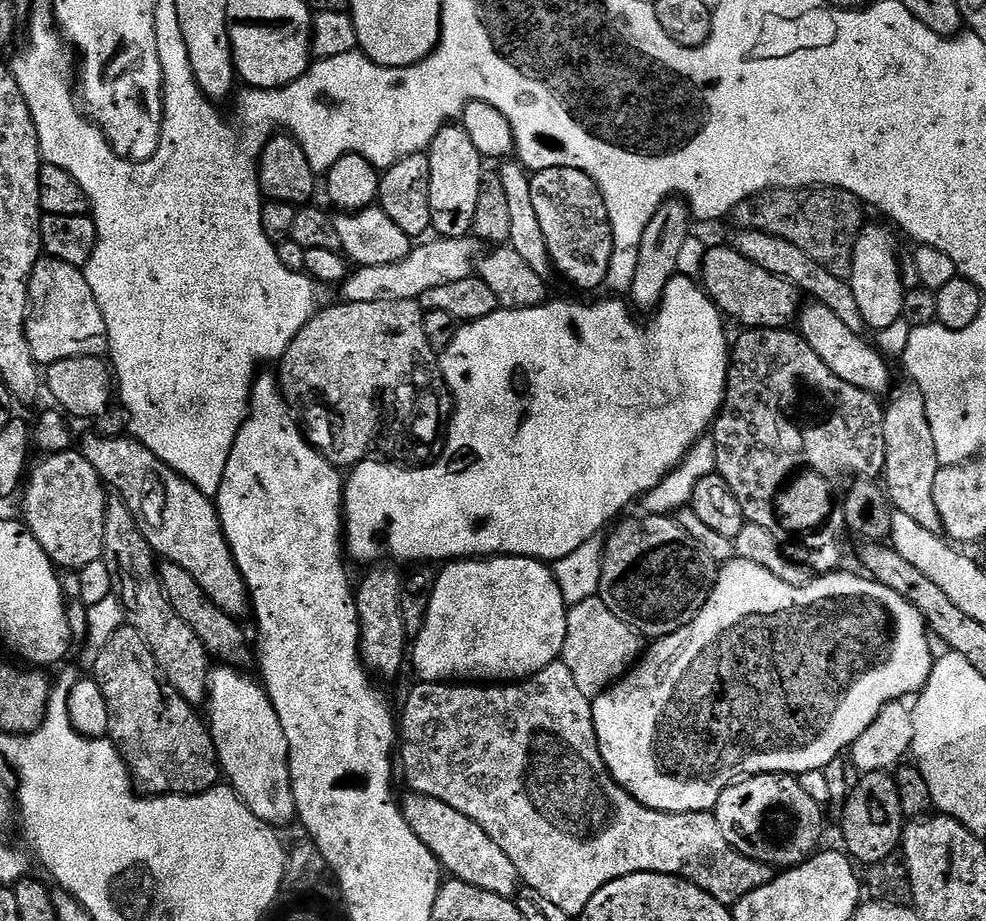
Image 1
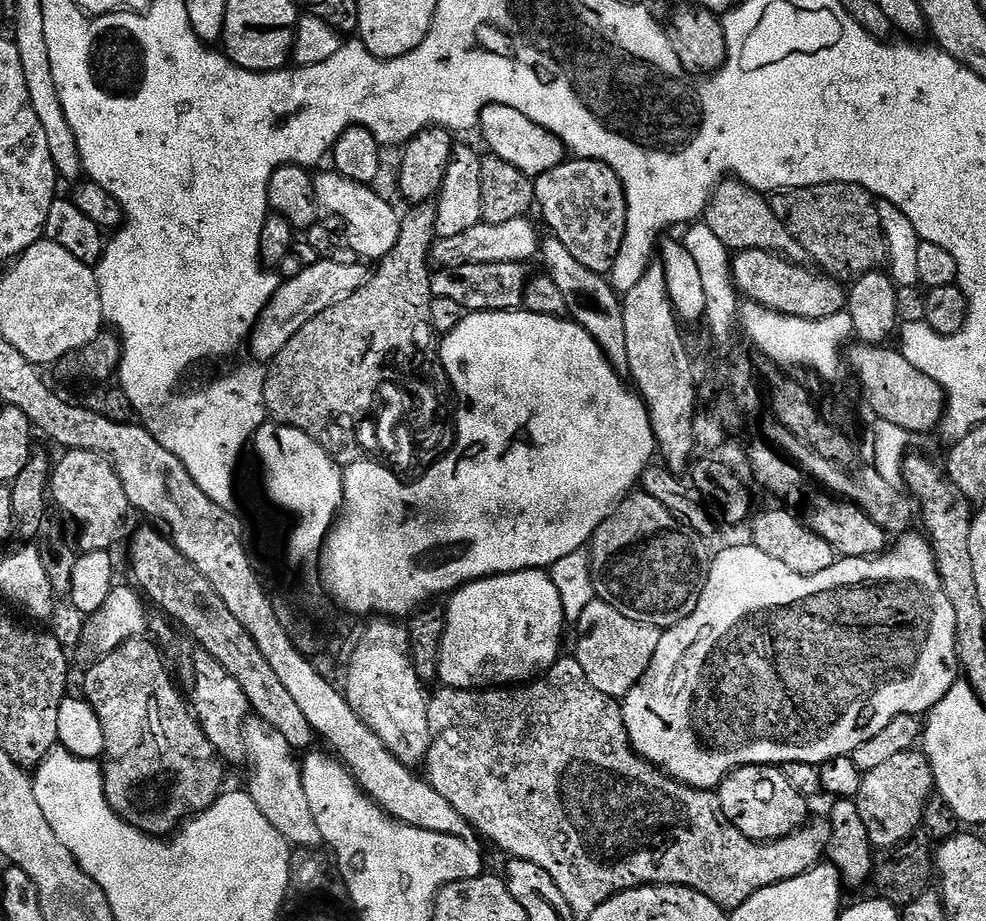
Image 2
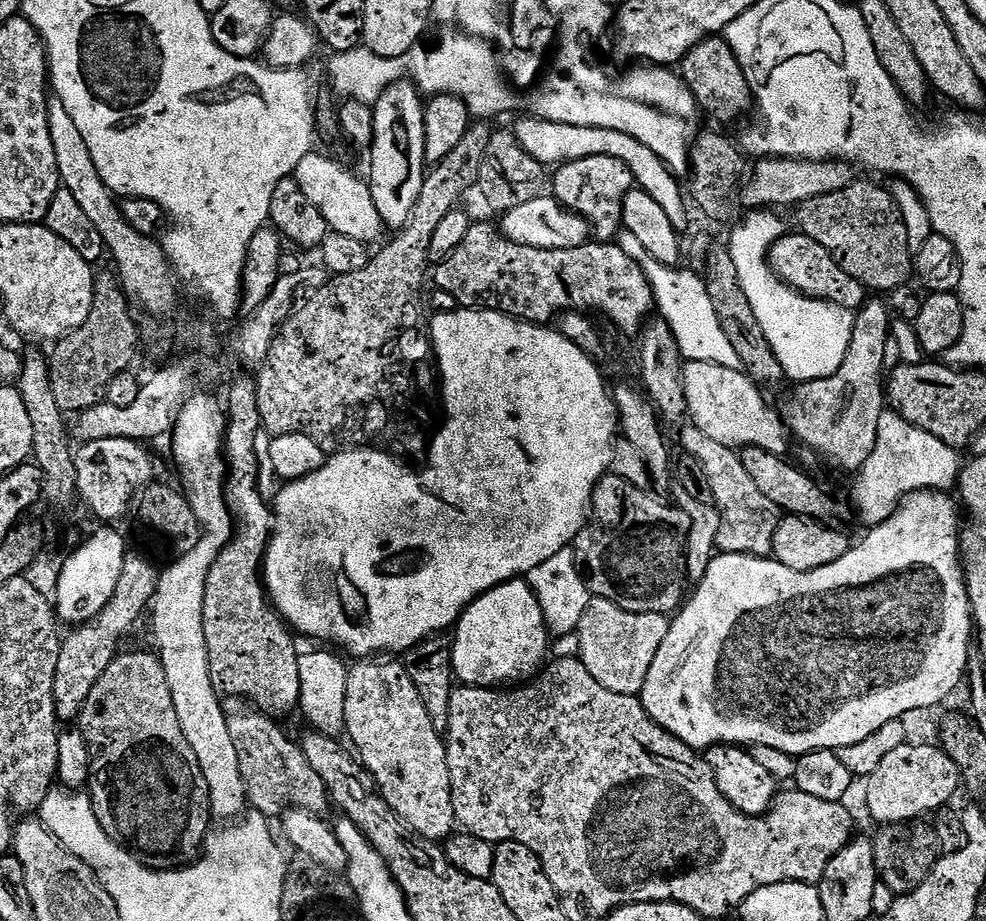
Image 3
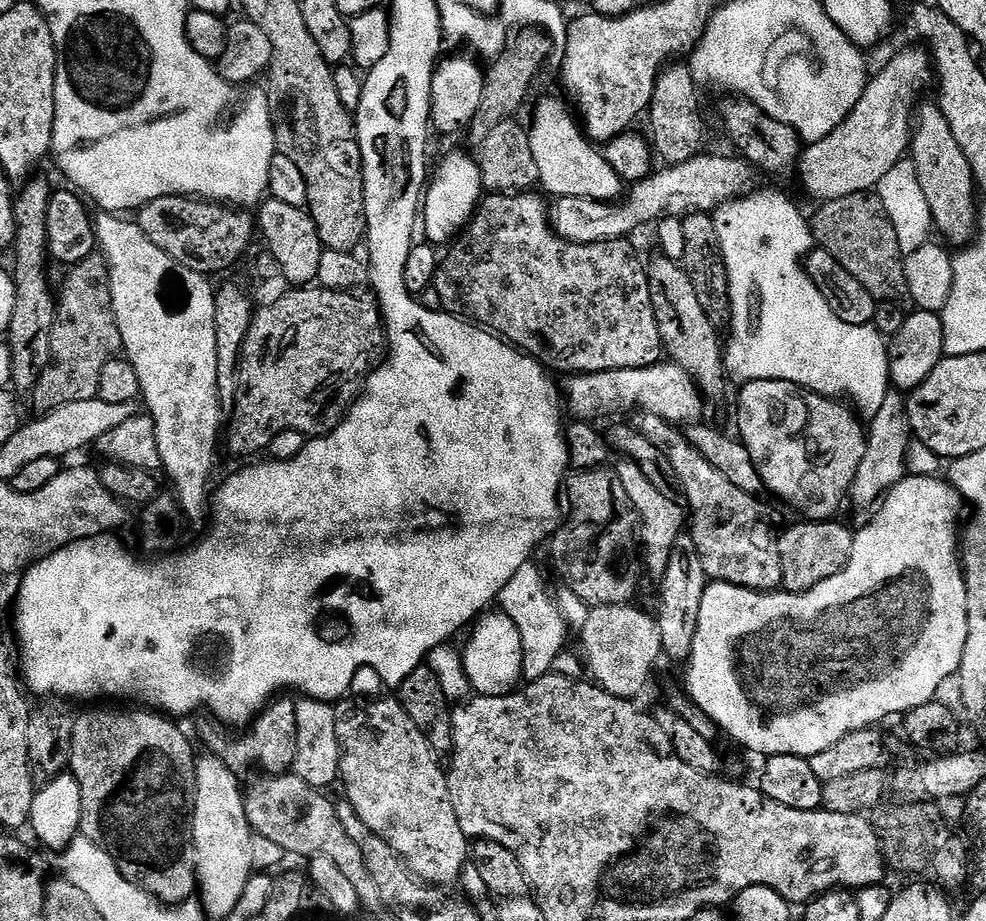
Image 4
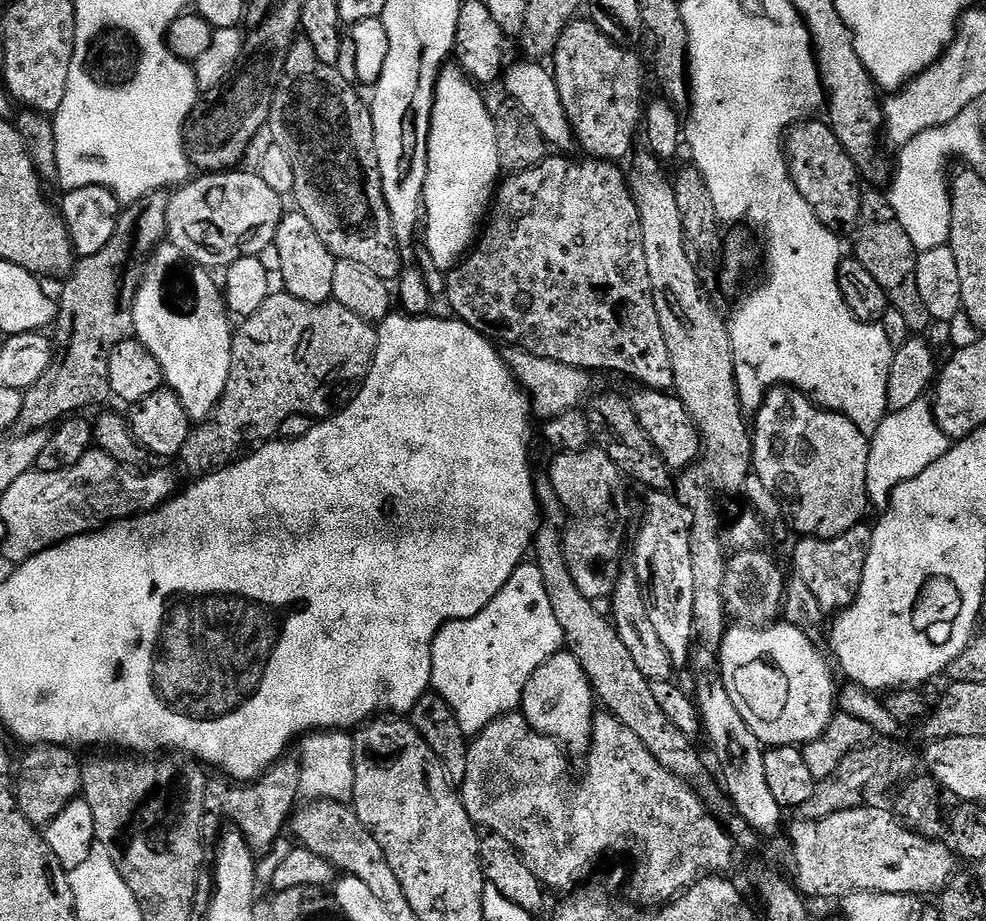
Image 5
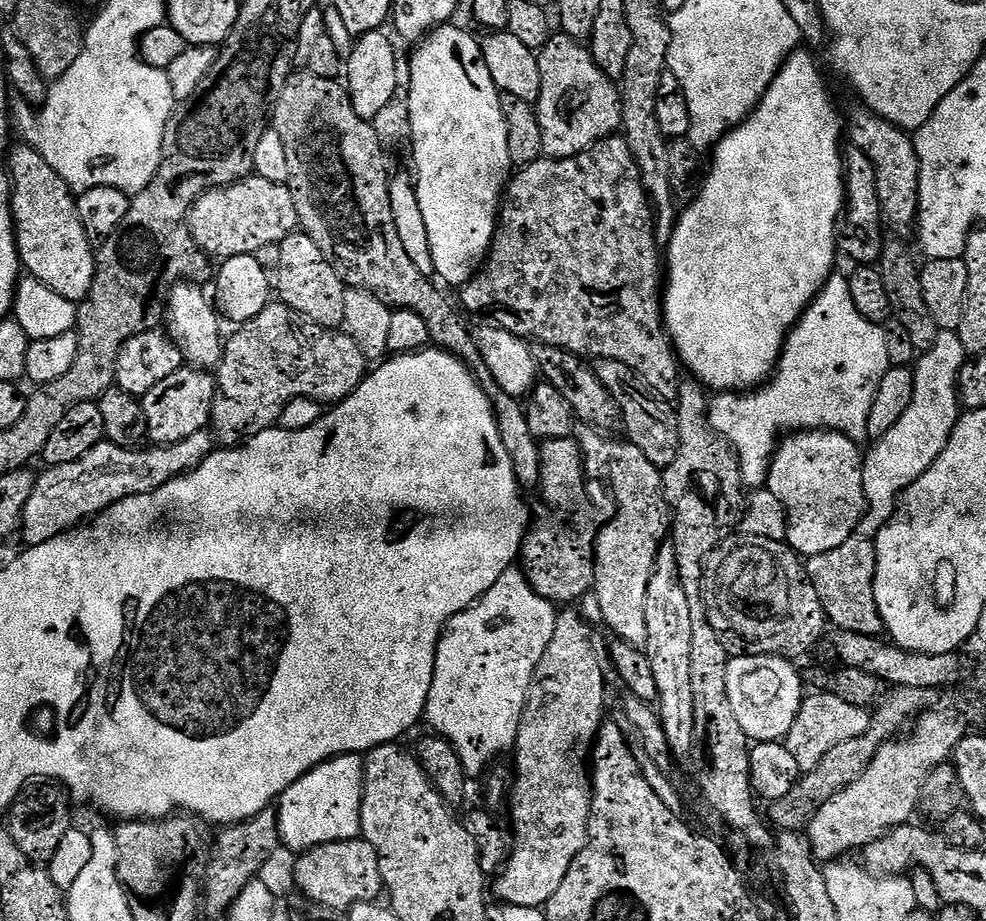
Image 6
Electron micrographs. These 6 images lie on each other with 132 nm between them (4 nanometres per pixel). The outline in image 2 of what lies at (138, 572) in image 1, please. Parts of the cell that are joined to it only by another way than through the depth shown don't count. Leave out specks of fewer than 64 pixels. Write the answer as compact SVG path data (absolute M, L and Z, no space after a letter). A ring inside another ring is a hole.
M192 642L187 643L180 643L176 650L176 662L180 670L178 680L186 689L186 699L196 719L200 721L206 738L210 738L214 750L225 765L243 765L246 760L244 726L250 719L246 694L242 691L242 686L238 686L237 680L220 663L214 662L214 658L210 658L204 648Z

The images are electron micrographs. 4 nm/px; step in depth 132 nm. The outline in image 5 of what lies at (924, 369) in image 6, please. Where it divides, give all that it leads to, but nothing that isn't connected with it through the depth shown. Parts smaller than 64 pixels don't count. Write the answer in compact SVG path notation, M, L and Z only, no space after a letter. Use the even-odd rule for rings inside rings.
M927 399L906 406L906 410L889 412L868 445L866 486L869 501L873 505L887 505L899 484L922 474L922 470L938 462L938 458L942 458L942 454L946 454L949 447L950 437L938 426L932 405Z

